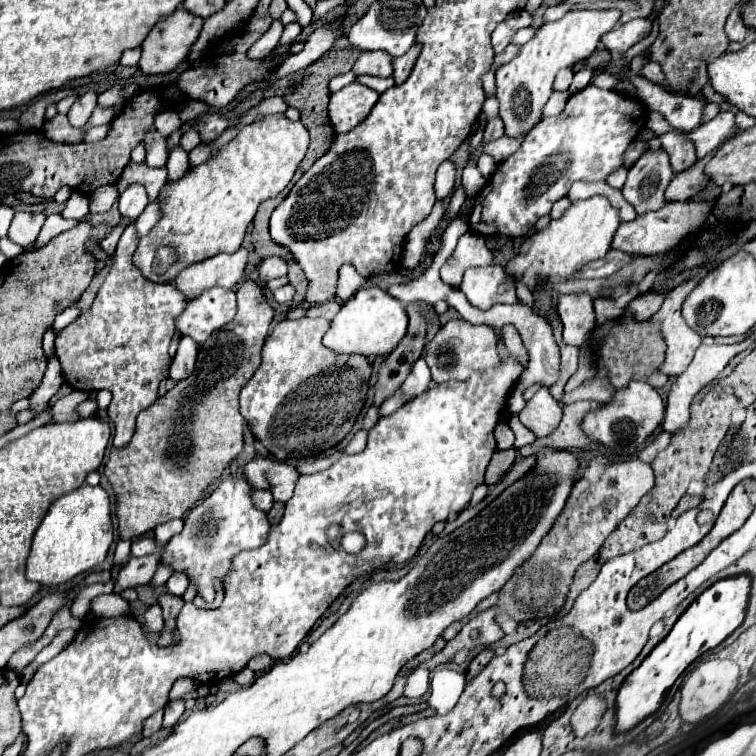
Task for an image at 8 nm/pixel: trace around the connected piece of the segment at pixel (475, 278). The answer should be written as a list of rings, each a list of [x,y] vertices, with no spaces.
[[[489,265],[489,267],[473,267],[465,271],[461,291],[469,299],[471,305],[477,309],[487,309],[493,307],[495,303],[517,303],[515,297],[515,283],[509,283],[509,289],[499,295],[497,287],[505,283],[507,273],[501,265]]]

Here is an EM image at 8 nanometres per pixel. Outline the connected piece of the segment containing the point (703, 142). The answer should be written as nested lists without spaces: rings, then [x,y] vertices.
[[[723,111],[715,119],[711,119],[707,123],[701,123],[699,127],[691,129],[685,135],[685,139],[689,139],[695,145],[697,159],[703,159],[707,153],[711,153],[731,133],[737,133],[735,113],[733,111]]]

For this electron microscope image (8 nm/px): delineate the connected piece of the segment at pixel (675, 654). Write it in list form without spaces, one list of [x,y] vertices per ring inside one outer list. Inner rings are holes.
[[[735,575],[721,581],[715,581],[709,589],[705,589],[677,619],[671,633],[651,651],[651,655],[625,679],[617,695],[617,733],[629,731],[639,721],[649,717],[663,703],[667,689],[677,681],[677,677],[705,651],[723,643],[745,619],[747,605],[751,593],[751,577]]]

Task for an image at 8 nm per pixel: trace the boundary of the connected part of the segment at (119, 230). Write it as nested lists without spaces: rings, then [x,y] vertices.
[[[117,225],[114,227],[112,232],[100,242],[99,246],[102,247],[102,249],[107,252],[108,255],[113,255],[124,230],[124,226]]]

